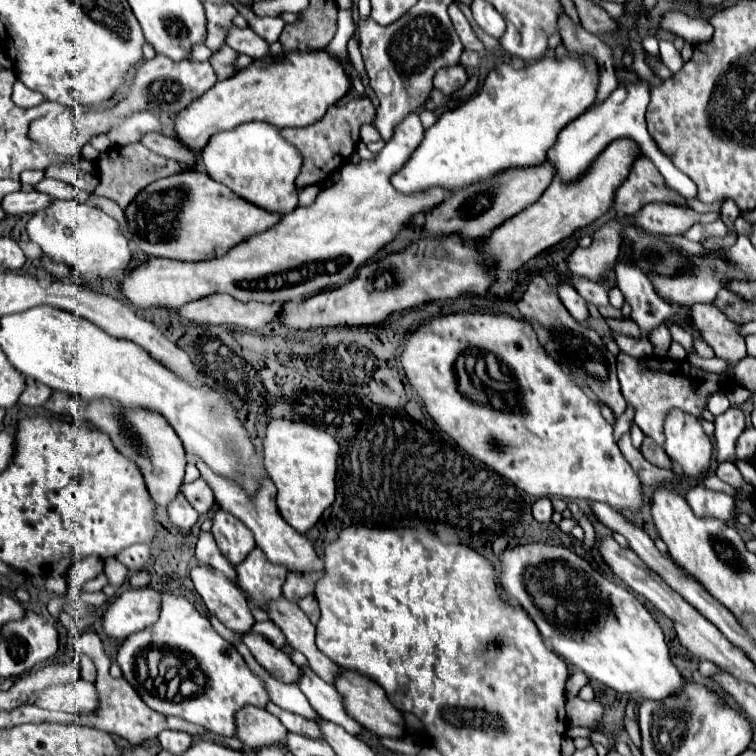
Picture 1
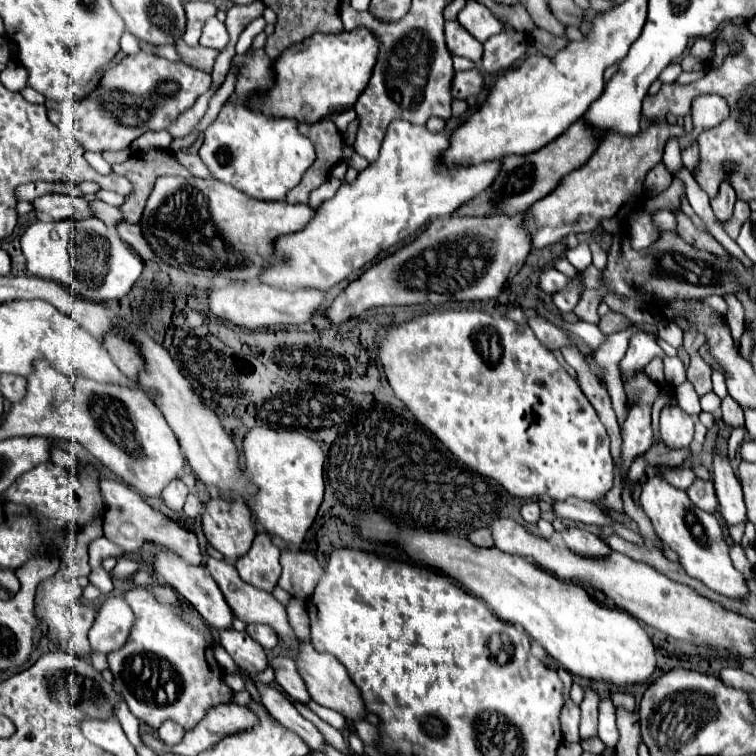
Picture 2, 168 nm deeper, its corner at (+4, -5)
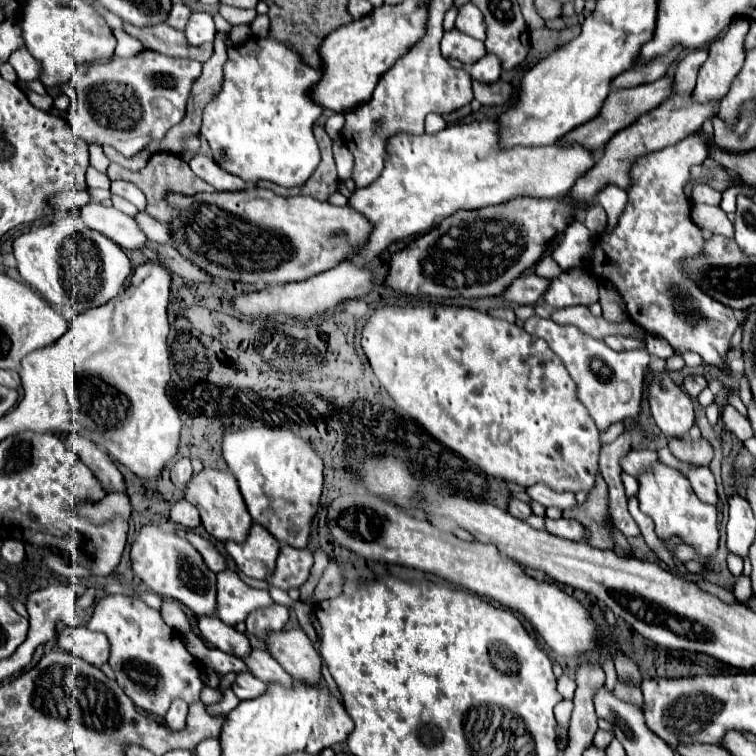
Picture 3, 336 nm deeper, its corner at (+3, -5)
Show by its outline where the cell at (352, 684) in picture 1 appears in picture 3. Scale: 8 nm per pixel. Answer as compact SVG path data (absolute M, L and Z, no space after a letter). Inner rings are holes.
M302 629L270 633L266 637L266 645L292 679L310 687L318 687L322 683L322 659L314 641Z

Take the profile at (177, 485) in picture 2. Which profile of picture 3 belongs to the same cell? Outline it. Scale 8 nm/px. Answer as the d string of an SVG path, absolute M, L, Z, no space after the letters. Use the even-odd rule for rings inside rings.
M182 459L182 461L174 463L172 469L170 469L170 475L172 475L172 483L174 483L174 487L178 487L178 489L186 489L188 481L192 479L190 459Z

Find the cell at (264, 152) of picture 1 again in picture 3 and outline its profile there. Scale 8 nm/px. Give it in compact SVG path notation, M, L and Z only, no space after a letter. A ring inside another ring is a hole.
M252 37L250 41L242 43L242 47L230 47L228 49L228 63L224 65L224 85L222 85L222 91L220 95L216 97L216 101L208 103L208 107L204 109L204 119L202 119L202 135L208 139L210 143L210 149L212 149L212 157L216 161L216 165L220 165L224 171L240 177L242 181L246 181L248 185L256 185L258 181L270 181L270 183L276 183L276 185L282 185L282 187L300 187L308 181L308 177L314 173L314 169L318 167L320 163L320 149L318 149L318 143L314 139L314 133L312 133L312 125L316 123L316 119L320 117L322 113L322 107L318 107L316 103L310 101L308 97L308 91L310 87L320 79L320 71L318 69L312 69L308 65L304 65L300 61L300 57L296 53L292 53L284 43L272 39L272 37Z

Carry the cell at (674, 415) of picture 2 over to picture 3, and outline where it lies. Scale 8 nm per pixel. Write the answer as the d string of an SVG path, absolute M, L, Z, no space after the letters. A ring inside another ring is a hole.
M658 373L650 379L648 401L652 417L666 437L684 437L692 429L692 401L666 373Z

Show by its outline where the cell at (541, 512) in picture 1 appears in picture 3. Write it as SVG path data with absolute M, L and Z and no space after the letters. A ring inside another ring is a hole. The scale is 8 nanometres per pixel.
M512 499L512 501L508 503L508 511L510 511L516 519L522 519L522 521L532 515L532 507L530 507L528 503L520 501L520 499Z

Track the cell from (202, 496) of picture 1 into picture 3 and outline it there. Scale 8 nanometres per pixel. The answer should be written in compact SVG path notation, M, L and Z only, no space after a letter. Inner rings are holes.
M180 499L180 501L172 507L170 517L172 517L172 521L176 521L178 525L182 525L182 527L186 527L186 529L194 529L194 527L200 525L198 509L196 509L192 503L188 503L186 499Z

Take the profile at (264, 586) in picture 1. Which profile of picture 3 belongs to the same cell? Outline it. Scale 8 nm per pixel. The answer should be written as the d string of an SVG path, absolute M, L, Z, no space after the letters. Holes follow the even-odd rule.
M252 525L246 543L226 543L226 551L236 561L238 569L254 579L266 579L276 569L280 543L262 527Z

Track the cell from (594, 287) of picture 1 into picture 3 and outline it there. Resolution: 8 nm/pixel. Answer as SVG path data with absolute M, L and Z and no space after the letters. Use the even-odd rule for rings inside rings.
M528 273L518 277L514 285L504 291L502 299L518 303L518 305L534 305L538 299L542 299L548 287L550 287L550 279L540 277L536 273Z

